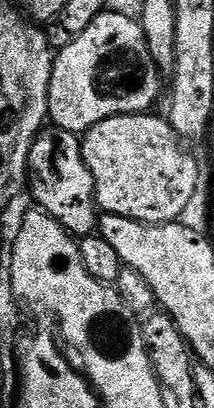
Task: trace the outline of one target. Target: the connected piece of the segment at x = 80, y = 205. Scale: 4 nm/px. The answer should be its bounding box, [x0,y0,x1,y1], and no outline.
[28,128,97,236]

